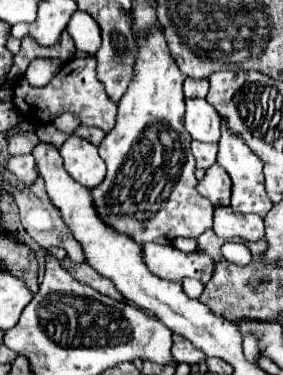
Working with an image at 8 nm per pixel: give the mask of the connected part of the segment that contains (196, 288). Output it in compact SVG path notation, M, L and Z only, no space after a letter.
M184 278L182 280L182 286L184 286L184 292L190 296L190 298L198 298L204 290L204 284L200 280L192 280L192 278Z

